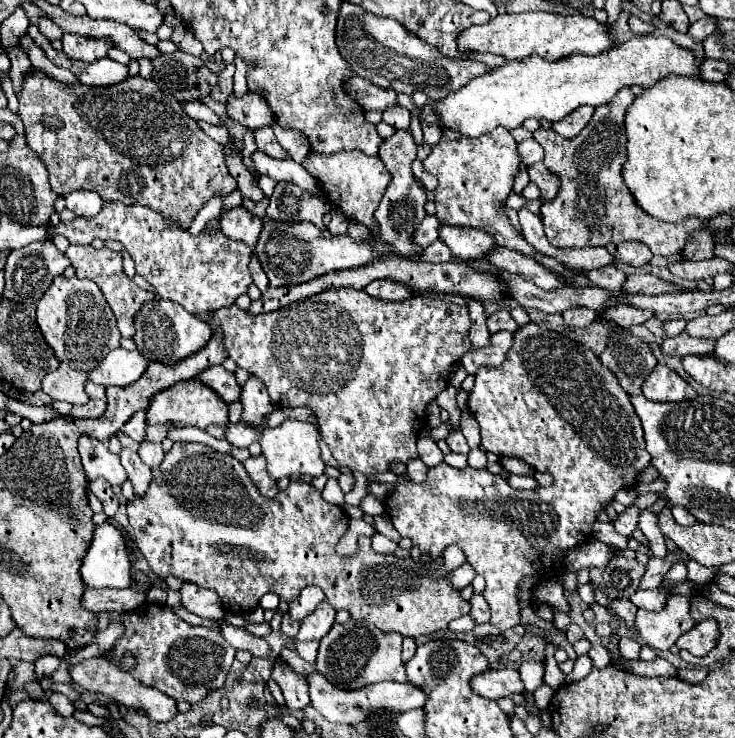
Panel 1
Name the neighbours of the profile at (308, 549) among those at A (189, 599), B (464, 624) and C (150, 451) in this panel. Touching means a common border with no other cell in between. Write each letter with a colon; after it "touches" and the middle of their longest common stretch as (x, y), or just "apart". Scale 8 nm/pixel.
A: touches (210, 589)
B: touches (454, 619)
C: touches (161, 463)

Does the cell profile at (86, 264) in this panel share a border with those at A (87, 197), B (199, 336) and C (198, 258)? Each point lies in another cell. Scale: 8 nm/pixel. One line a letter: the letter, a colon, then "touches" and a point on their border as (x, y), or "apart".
A: apart
B: touches (135, 313)
C: touches (80, 246)

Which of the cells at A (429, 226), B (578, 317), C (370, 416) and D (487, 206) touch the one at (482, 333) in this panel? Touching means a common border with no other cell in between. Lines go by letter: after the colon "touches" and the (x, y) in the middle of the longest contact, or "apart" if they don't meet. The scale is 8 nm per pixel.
A: apart
B: apart
C: touches (469, 327)
D: apart

